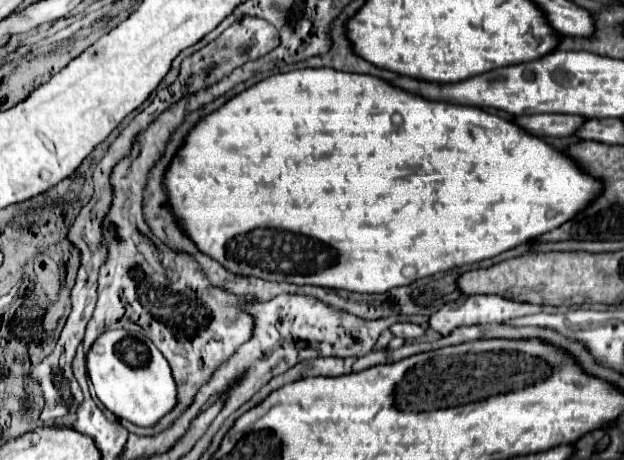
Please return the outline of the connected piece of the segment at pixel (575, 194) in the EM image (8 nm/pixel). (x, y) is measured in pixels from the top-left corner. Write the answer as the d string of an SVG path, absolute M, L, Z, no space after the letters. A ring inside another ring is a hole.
M303 68L269 76L231 98L213 114L205 116L189 132L183 148L173 158L165 174L165 186L173 212L179 216L187 236L201 252L219 260L229 272L275 282L313 284L369 294L383 294L391 288L407 286L437 272L475 264L539 238L541 234L547 234L547 230L561 226L561 222L569 222L569 218L573 218L581 206L589 206L589 202L597 198L597 190L601 190L601 182L593 182L589 174L581 174L581 170L577 170L565 154L555 150L543 138L525 134L525 130L521 130L515 122L503 120L475 106L427 100L371 74L349 74L333 68ZM395 114L403 120L399 126L393 124Z

